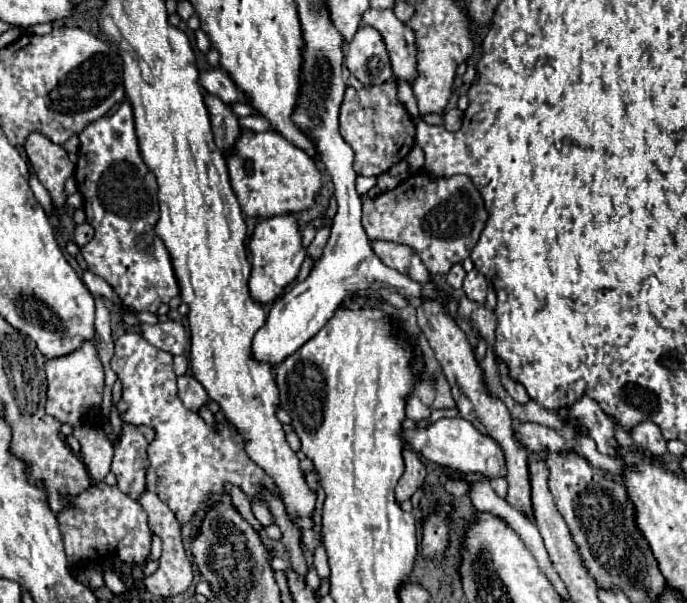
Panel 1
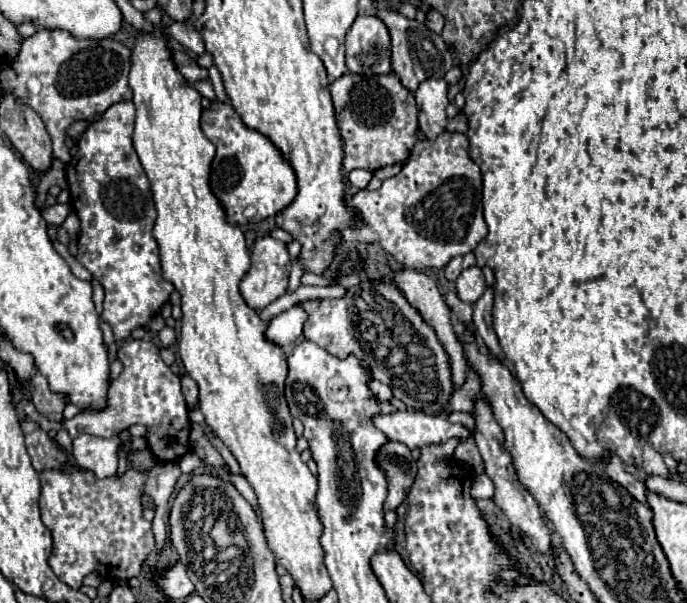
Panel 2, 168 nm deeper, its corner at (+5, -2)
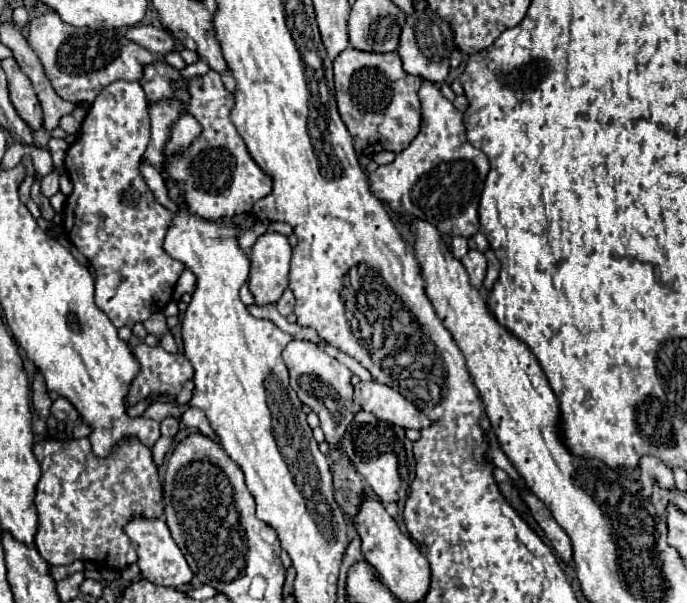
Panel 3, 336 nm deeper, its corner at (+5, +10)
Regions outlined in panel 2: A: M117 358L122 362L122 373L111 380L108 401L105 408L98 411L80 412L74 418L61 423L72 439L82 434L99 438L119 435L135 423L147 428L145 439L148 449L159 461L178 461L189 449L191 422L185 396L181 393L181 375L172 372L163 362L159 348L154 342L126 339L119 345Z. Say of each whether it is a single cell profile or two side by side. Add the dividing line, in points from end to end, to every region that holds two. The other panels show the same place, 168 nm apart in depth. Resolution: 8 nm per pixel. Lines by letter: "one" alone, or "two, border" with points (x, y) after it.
A: one

